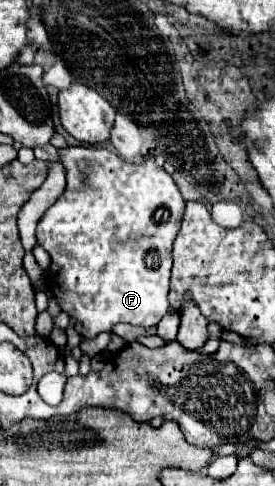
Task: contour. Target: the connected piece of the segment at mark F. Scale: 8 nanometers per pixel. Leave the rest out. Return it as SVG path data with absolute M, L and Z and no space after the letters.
M67 146L59 152L67 168L67 188L37 224L37 242L51 256L47 284L51 284L53 296L61 304L61 310L83 324L85 338L95 338L99 332L111 330L117 322L145 328L157 324L169 308L171 246L185 206L181 192L173 178L159 168L153 158L137 166L99 146L79 148L77 156L75 146Z

